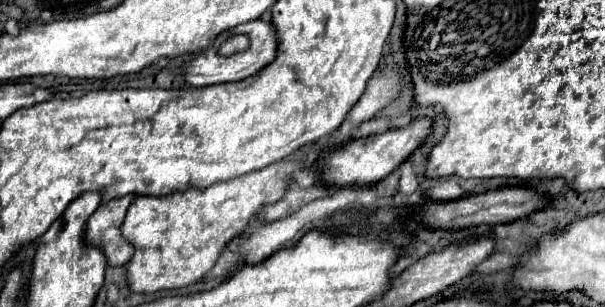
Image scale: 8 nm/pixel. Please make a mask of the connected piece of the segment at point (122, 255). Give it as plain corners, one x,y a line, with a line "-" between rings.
133,195
109,201
109,205
101,205
85,225
85,241
95,247
101,245
107,265
111,267
127,265
133,255
133,247
121,237
121,225
131,203

